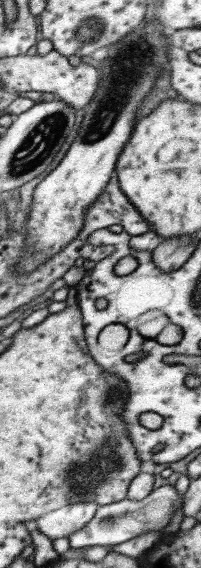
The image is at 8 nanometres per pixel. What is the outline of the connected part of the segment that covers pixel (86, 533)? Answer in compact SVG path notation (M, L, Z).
M161 485L159 488L151 490L145 498L141 500L129 500L123 497L114 503L98 506L95 514L87 521L85 526L72 532L68 536L69 549L81 549L84 547L102 546L110 547L121 542L127 542L142 532L148 530L158 530L160 536L165 535L163 528L171 515L178 508L182 508L182 498L177 495L173 485Z

